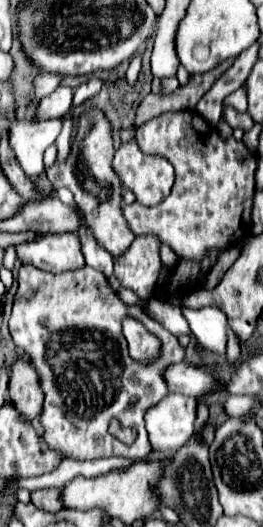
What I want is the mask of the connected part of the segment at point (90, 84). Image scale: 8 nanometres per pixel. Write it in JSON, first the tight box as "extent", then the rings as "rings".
{"extent":[73,78,103,106],"rings":[[[89,78],[89,80],[81,82],[81,84],[75,88],[75,94],[73,94],[73,104],[75,104],[75,106],[79,106],[79,104],[83,104],[85,100],[93,98],[93,96],[99,92],[101,84],[103,84],[103,82],[101,82],[101,80],[97,80],[97,78]]]}

